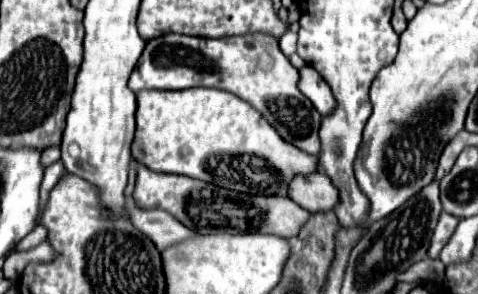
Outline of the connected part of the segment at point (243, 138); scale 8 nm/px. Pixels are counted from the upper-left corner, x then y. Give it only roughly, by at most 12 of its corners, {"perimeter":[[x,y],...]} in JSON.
{"perimeter":[[218,88],[142,90],[132,158],[252,196],[318,156]]}

